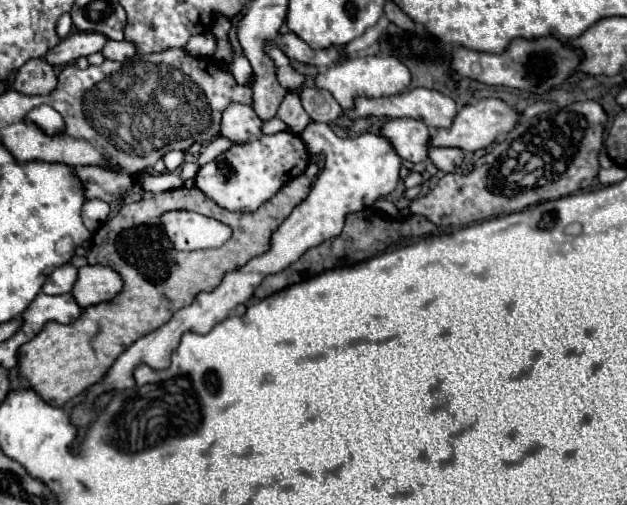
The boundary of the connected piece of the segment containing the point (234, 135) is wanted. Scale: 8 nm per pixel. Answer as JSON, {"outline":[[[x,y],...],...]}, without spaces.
{"outline":[[[230,104],[222,114],[222,136],[232,142],[250,142],[262,134],[262,118],[246,104]]]}

